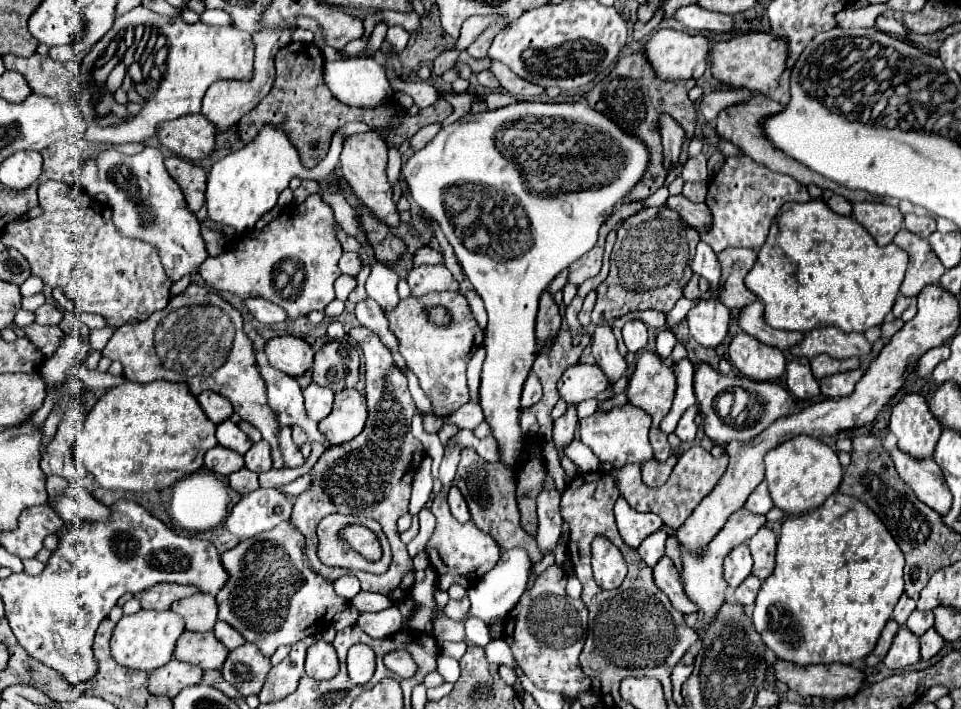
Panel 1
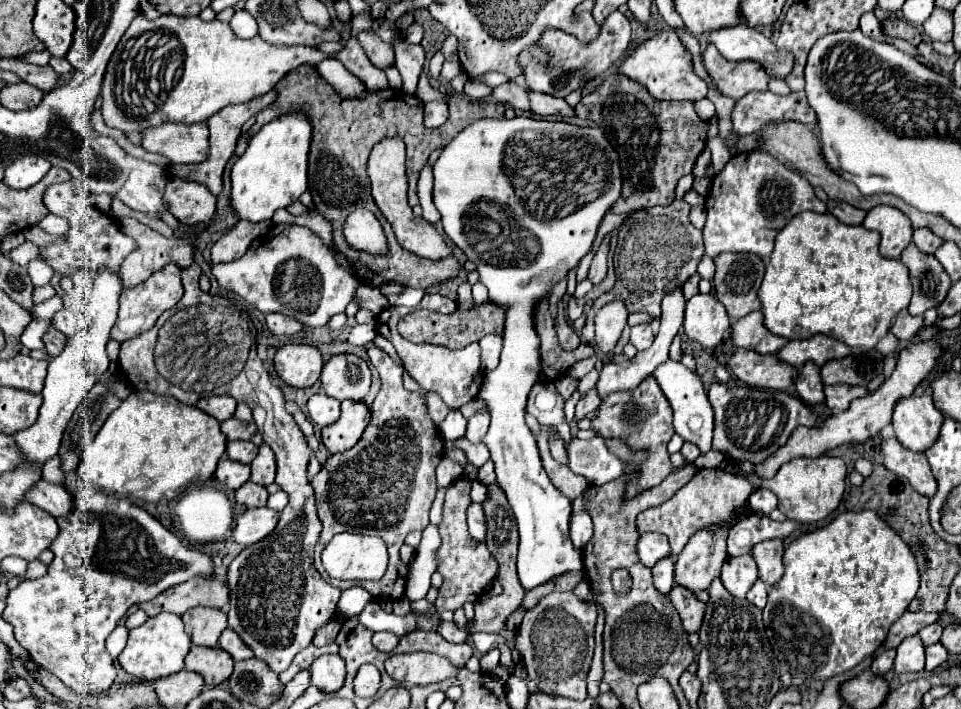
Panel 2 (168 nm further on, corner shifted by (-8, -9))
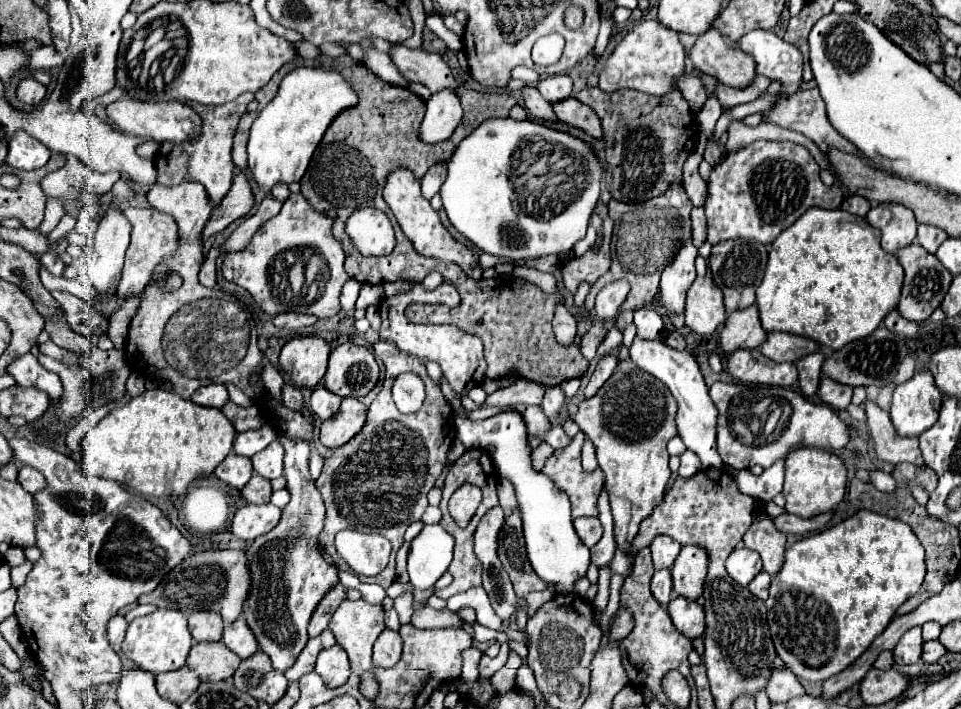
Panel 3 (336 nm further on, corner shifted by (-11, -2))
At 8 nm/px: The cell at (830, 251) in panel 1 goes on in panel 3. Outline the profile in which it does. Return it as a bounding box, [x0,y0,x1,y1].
[756,207,904,351]

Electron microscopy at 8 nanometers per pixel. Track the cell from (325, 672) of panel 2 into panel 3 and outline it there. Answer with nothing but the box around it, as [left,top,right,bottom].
[314,645,350,689]

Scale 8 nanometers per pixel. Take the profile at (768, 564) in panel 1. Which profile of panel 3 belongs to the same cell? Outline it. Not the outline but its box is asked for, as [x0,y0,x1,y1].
[744,517,786,577]

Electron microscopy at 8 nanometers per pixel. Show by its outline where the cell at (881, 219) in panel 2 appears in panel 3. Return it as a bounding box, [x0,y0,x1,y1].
[866,203,916,253]

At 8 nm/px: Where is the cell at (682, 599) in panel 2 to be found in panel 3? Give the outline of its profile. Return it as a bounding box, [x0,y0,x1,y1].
[668,597,706,639]

